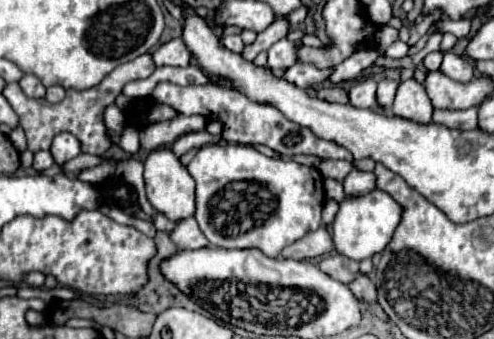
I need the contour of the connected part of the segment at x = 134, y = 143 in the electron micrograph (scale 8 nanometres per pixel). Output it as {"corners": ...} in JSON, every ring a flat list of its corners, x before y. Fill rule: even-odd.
{"corners":[[128,126,125,130,126,135,120,138,119,146,127,153,135,154,140,150,139,128]]}

